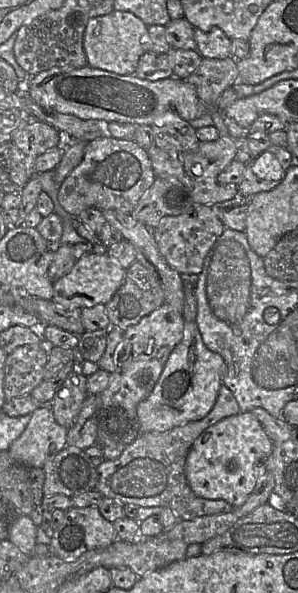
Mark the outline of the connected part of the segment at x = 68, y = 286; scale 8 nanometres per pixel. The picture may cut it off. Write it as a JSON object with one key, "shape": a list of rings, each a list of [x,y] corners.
{"shape":[[[89,254],[76,260],[69,273],[53,283],[52,300],[65,309],[93,307],[97,304],[106,305],[123,284],[126,269],[119,266],[107,254]]]}

